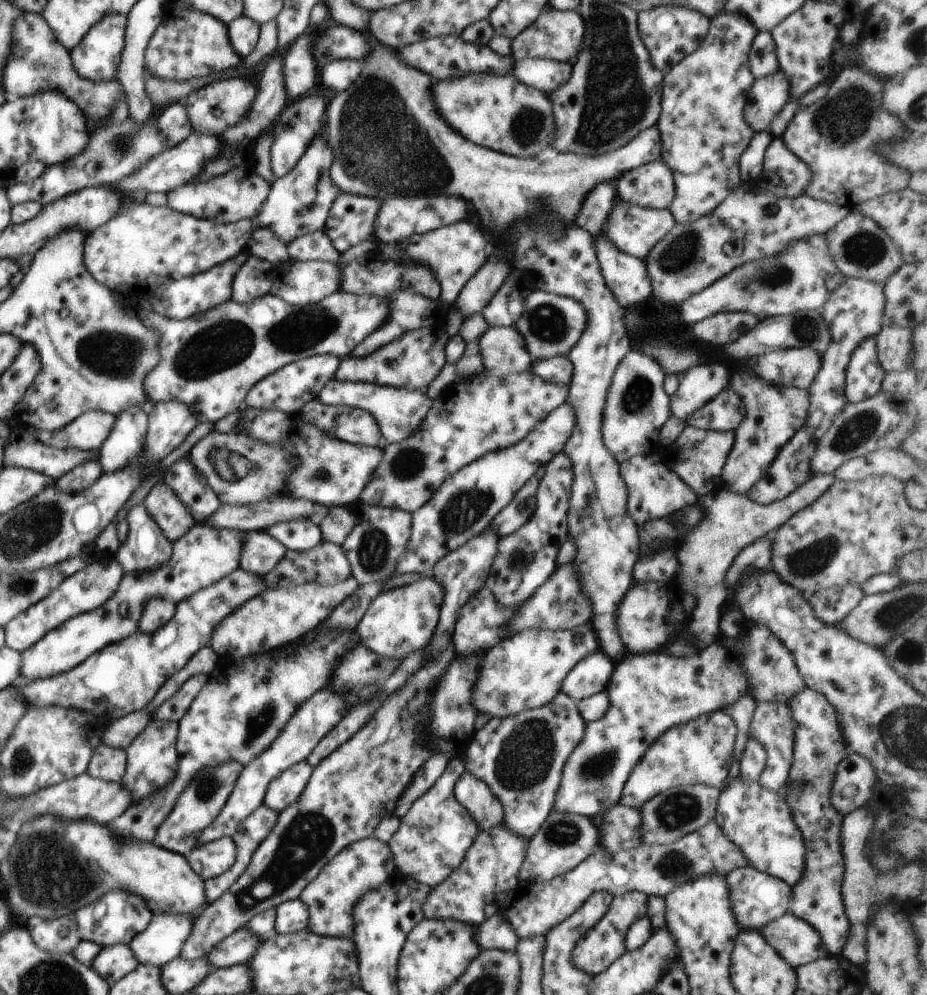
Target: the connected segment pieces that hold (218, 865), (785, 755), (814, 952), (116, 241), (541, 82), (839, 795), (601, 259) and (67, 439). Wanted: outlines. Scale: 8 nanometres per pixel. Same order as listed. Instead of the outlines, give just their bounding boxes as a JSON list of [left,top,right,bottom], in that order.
[[187,835,236,881],[749,702,797,793],[760,912,829,969],[84,203,254,299],[512,59,572,93],[831,752,878,815],[594,231,653,307],[36,410,116,451]]

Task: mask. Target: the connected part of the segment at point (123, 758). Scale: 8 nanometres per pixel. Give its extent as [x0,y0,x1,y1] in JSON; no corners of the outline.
[87,745,127,782]

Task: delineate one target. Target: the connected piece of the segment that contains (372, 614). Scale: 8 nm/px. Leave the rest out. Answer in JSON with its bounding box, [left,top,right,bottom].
[355,575,444,658]

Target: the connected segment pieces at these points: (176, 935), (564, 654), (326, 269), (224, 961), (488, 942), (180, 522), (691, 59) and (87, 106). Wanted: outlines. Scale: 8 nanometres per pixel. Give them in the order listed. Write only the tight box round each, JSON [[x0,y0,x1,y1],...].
[[128,913,195,966],[472,626,598,718],[271,261,341,305],[206,927,263,969],[475,913,518,952],[143,482,196,543],[656,13,758,226],[3,12,126,125]]

